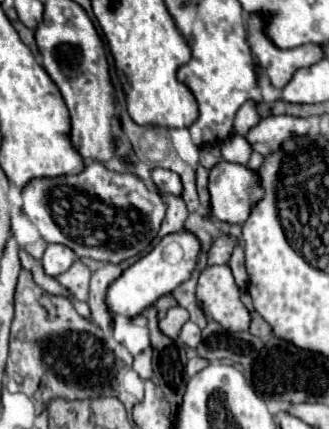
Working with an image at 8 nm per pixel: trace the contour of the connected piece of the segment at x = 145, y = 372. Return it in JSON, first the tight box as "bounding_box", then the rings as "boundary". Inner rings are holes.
{"bounding_box":[133,347,151,379],"boundary":[[[147,347],[145,351],[141,351],[139,355],[133,357],[133,369],[143,379],[151,379],[151,347]]]}

